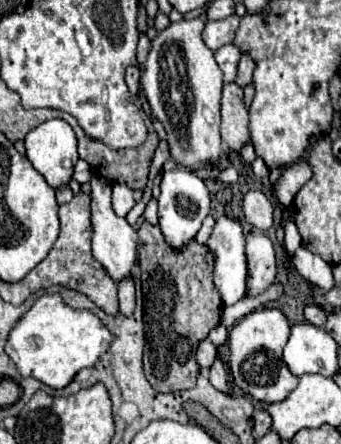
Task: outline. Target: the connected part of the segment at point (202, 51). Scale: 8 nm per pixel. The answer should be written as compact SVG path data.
M194 18L194 20L174 22L166 30L158 32L156 38L150 40L152 48L148 52L148 58L144 62L142 76L140 76L140 88L150 104L150 110L166 128L172 158L190 168L208 166L206 162L210 158L222 156L222 146L220 146L220 98L222 98L222 86L224 86L222 70L214 60L214 52L204 44L202 30L204 30L204 22L200 18Z

